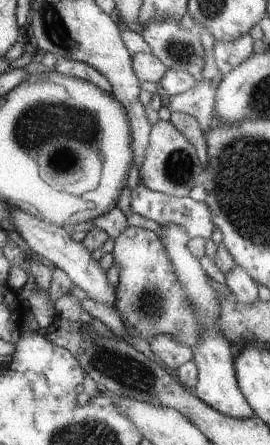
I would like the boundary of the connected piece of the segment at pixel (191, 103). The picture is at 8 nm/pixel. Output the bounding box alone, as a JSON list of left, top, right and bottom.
[166,80,218,132]

